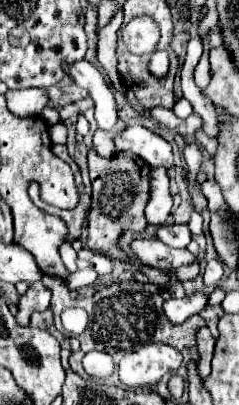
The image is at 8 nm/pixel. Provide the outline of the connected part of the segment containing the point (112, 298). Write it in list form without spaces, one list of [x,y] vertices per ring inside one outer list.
[[[145,282],[145,284],[133,284],[133,286],[119,286],[111,284],[105,288],[99,288],[93,296],[83,296],[75,300],[75,306],[81,306],[89,314],[89,324],[77,340],[81,342],[81,350],[75,352],[69,358],[71,368],[81,376],[83,366],[81,358],[87,350],[103,350],[109,352],[115,358],[115,364],[121,358],[121,352],[129,352],[135,346],[147,344],[147,342],[167,342],[175,346],[183,354],[183,370],[177,374],[187,380],[185,364],[189,360],[197,360],[197,346],[195,346],[195,334],[201,326],[205,326],[205,320],[201,316],[195,316],[195,320],[187,320],[183,324],[173,324],[165,314],[163,314],[163,298],[161,298],[161,286],[155,282]]]

